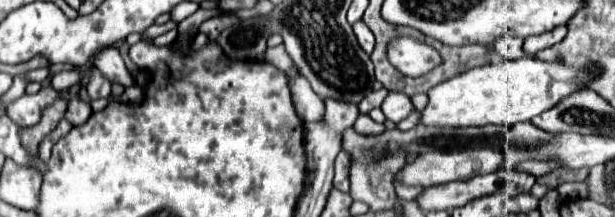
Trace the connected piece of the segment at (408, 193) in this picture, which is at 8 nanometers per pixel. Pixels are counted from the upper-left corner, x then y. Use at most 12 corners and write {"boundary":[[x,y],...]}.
{"boundary":[[395,183],[395,193],[405,201],[415,201],[425,187]]}

